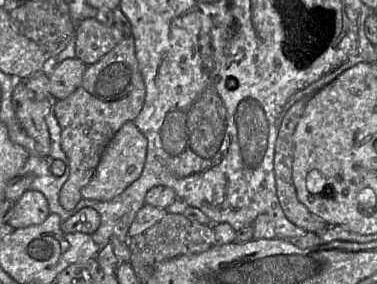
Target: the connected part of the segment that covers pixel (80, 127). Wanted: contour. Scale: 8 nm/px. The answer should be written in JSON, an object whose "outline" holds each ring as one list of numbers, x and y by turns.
{"outline":[[130,35,96,63,87,66,81,84,71,95,54,102,53,112,61,128,61,148,70,164,69,177,59,194,64,209,74,209,82,199,81,189,94,175,107,144,123,124,137,117,144,98,144,80,138,67,134,39]]}

